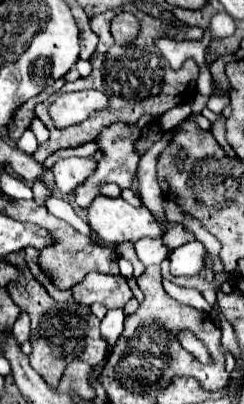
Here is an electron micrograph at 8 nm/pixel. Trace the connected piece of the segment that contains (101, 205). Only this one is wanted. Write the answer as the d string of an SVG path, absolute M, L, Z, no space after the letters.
M98 195L88 207L88 223L106 243L136 243L142 237L158 239L162 235L158 221L144 205L134 207L122 197L110 199Z

